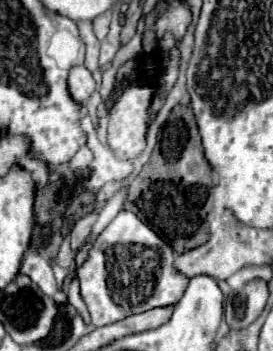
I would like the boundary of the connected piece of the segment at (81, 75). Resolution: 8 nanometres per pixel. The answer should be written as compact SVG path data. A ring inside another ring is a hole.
M74 67L68 75L68 87L72 91L72 97L78 103L86 103L86 99L92 95L92 91L96 89L96 81L92 77L92 73L86 67Z

